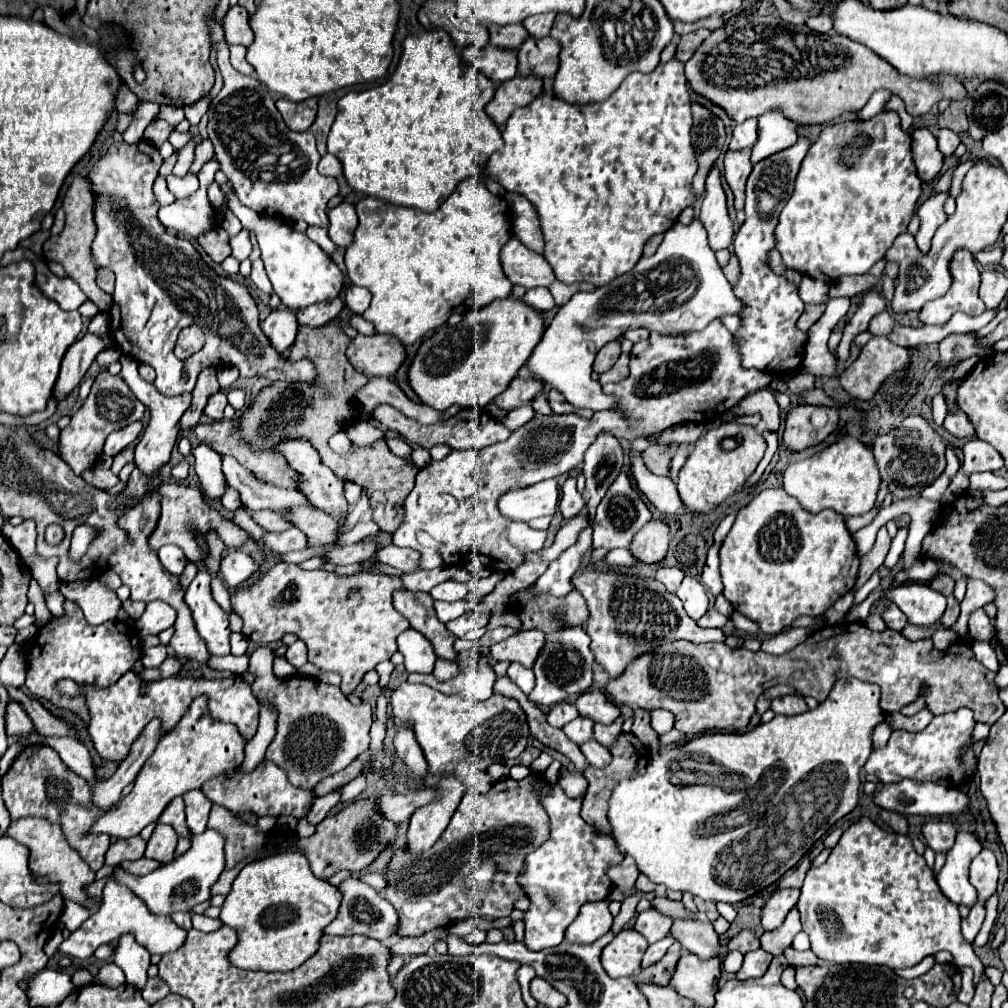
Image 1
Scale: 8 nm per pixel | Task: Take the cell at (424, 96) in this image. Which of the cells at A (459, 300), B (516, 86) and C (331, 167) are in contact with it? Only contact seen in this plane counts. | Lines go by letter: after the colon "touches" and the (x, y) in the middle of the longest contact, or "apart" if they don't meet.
A: touches (419, 208)
B: touches (486, 111)
C: touches (337, 159)

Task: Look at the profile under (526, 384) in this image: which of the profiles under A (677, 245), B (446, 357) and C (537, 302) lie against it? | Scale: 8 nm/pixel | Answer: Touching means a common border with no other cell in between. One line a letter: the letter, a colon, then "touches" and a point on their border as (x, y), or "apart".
A: touches (538, 378)
B: touches (506, 387)
C: apart

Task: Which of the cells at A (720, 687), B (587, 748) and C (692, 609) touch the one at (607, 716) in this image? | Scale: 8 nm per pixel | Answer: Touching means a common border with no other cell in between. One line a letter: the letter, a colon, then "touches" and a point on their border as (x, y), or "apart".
A: touches (611, 698)
B: apart
C: apart

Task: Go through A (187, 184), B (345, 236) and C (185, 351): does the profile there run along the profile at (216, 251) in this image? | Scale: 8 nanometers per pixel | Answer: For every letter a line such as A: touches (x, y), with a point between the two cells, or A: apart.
A: apart
B: apart
C: apart

